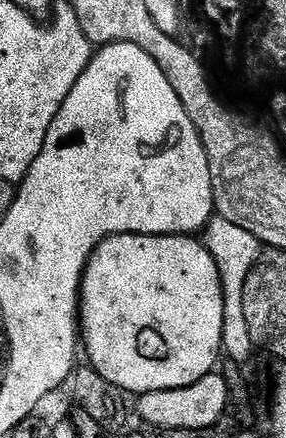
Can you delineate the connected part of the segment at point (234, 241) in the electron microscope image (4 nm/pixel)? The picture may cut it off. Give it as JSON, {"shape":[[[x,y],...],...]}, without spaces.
{"shape":[[[218,216],[212,217],[211,221],[207,223],[201,241],[213,256],[223,281],[225,324],[223,325],[222,353],[232,362],[247,364],[251,357],[256,357],[257,351],[249,336],[249,328],[245,324],[243,293],[245,292],[245,280],[249,280],[249,272],[253,268],[253,264],[259,259],[261,244],[252,234],[245,232],[245,228],[237,228],[237,224]]]}

